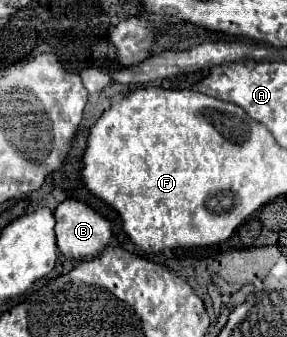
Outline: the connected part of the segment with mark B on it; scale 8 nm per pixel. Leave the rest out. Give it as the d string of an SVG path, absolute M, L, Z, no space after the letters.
M67 199L67 201L59 203L55 209L55 221L57 221L57 225L55 225L57 247L65 257L69 257L73 261L97 257L111 239L111 223L81 201Z

